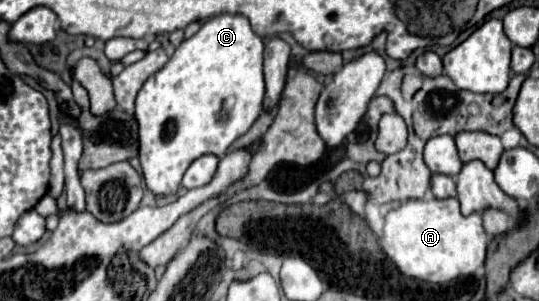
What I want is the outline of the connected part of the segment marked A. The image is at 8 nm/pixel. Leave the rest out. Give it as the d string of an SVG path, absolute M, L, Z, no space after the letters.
M457 198L405 200L399 208L387 212L379 248L387 260L407 278L443 284L459 276L471 276L483 268L489 236L483 230L481 214L463 216Z

